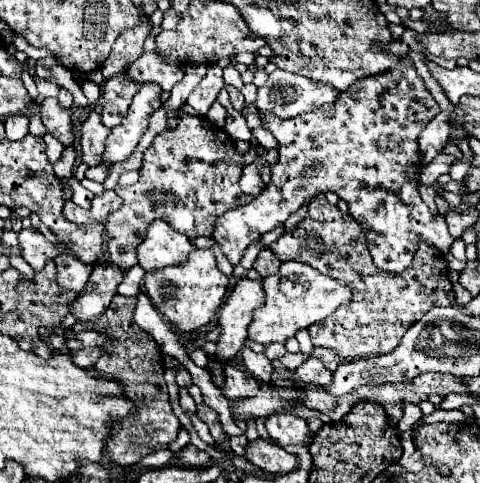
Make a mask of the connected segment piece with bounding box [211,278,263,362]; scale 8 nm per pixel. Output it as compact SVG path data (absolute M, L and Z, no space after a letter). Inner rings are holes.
M241 278L219 312L217 326L221 328L221 334L217 338L217 350L211 358L219 358L219 362L229 362L243 348L247 340L251 312L259 306L263 306L261 282Z

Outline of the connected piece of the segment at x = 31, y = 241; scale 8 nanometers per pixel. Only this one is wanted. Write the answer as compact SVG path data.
M23 228L19 234L19 248L23 260L35 270L43 270L45 262L59 256L59 248L45 240L45 236L35 228Z

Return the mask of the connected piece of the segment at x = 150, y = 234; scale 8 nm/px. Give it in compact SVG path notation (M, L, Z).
M155 220L145 234L145 240L137 248L137 258L143 270L157 270L183 264L193 250L195 246L185 234L173 230L163 220Z

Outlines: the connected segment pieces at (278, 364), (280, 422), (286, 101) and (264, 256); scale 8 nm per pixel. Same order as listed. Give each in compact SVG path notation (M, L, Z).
M287 352L283 358L272 361L272 365L274 369L286 368L289 370L295 370L305 360L307 360L307 356L303 356L303 354L293 354Z
M279 412L275 416L269 416L265 426L267 426L269 436L281 446L309 444L309 434L311 432L309 432L309 426L303 418Z
M275 70L269 74L269 80L257 88L257 108L259 112L273 112L279 118L293 118L323 104L331 104L337 96L339 90L333 86Z
M269 248L261 250L259 256L257 256L257 260L255 260L255 264L253 264L253 268L255 268L261 276L275 274L275 272L279 270L279 266L281 266L281 262L275 258L275 254L273 254Z

